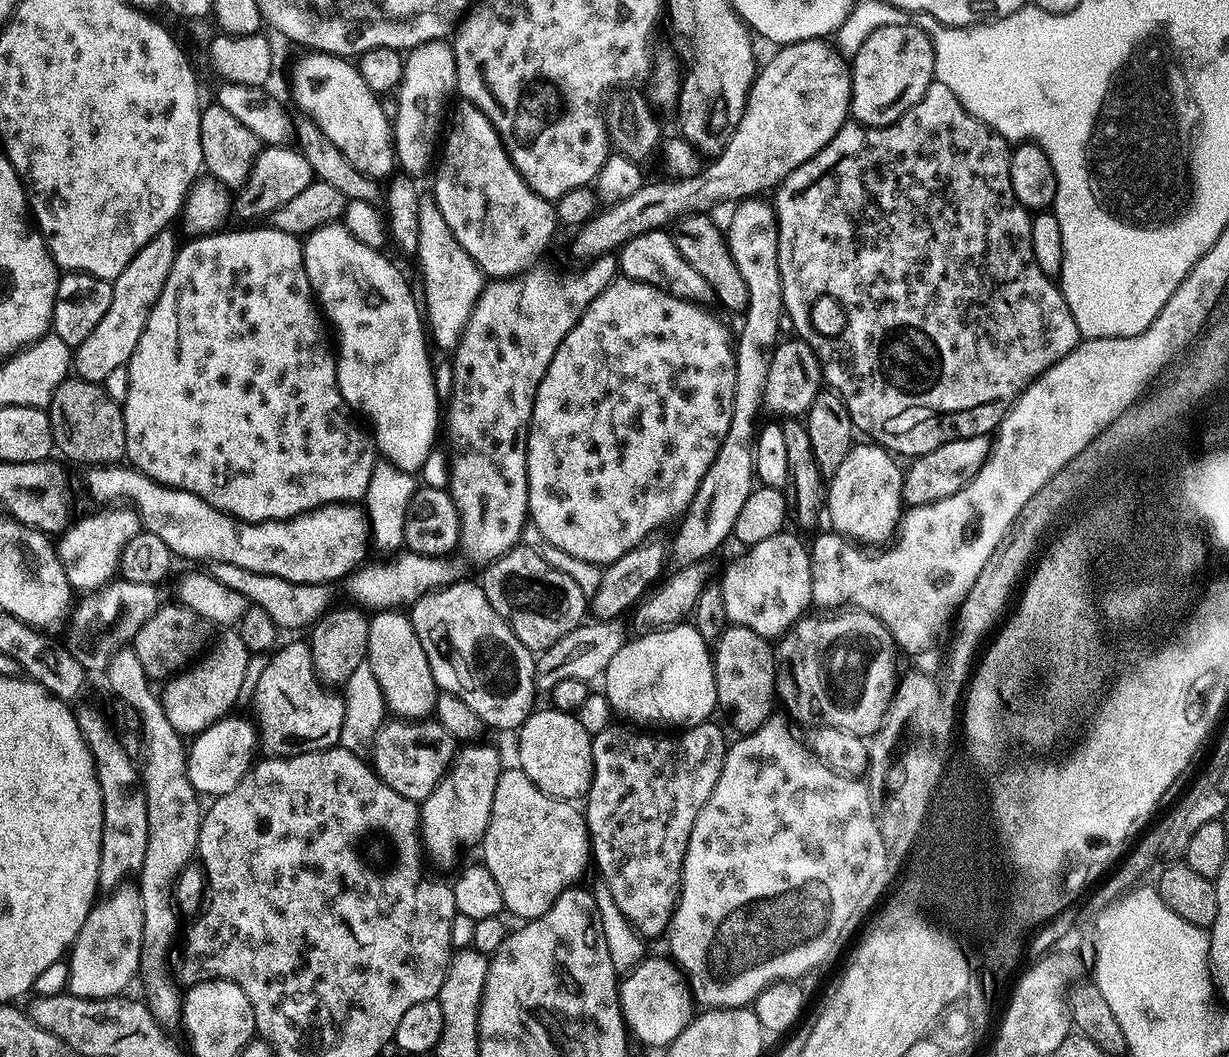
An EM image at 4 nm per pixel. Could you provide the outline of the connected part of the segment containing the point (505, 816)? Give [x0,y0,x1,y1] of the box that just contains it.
[482,766,590,922]

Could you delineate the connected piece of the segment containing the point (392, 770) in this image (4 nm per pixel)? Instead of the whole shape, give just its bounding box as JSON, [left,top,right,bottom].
[370,718,454,802]

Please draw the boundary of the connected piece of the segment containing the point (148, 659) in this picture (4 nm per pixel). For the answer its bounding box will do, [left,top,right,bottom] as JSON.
[130,602,210,682]

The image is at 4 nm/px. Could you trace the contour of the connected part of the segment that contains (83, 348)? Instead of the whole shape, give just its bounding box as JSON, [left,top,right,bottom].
[74,230,177,385]

